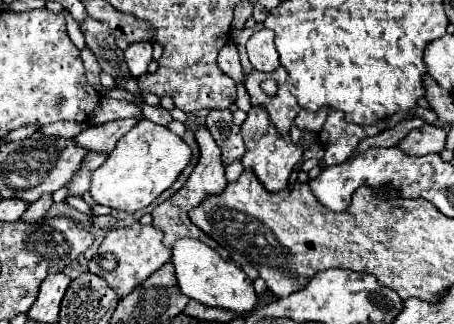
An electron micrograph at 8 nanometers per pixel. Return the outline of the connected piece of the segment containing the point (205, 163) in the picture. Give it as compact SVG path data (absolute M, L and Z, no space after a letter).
M199 128L199 130L195 132L195 138L197 138L197 144L199 144L199 148L201 148L201 158L199 158L195 170L191 172L189 180L185 182L185 186L183 186L177 194L173 194L167 202L161 202L161 204L151 212L151 216L153 216L153 226L157 226L157 228L163 232L163 242L165 242L167 248L173 248L173 242L177 242L177 240L181 240L181 238L197 238L197 240L205 242L207 246L215 248L225 260L229 260L229 252L223 250L213 238L209 238L209 234L205 234L203 230L199 230L197 226L193 226L193 222L191 222L191 218L189 218L189 210L193 210L195 206L199 206L199 204L203 202L203 198L213 196L213 194L221 194L221 192L225 190L225 186L227 186L225 170L223 170L223 164L221 164L221 150L217 148L213 136L209 134L207 128Z

